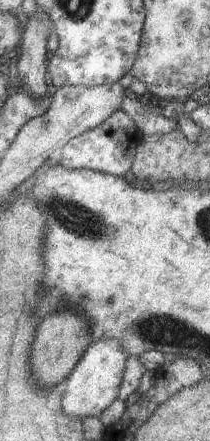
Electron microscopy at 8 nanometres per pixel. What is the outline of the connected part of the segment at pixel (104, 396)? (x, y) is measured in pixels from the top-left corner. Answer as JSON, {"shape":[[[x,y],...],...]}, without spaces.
{"shape":[[[110,338],[98,340],[88,348],[83,361],[72,372],[70,378],[63,385],[64,412],[72,418],[100,417],[114,400],[119,400],[121,386],[127,370],[128,354],[120,342]]]}

